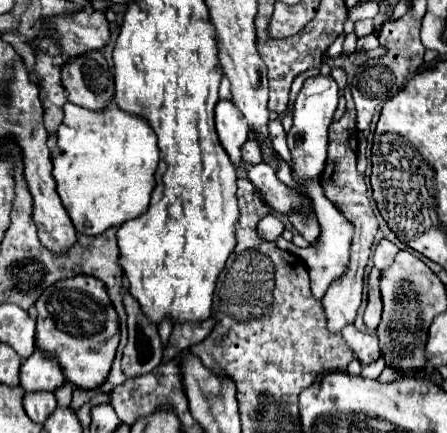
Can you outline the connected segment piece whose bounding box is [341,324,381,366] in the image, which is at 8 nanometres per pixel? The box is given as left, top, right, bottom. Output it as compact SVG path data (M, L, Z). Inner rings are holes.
M353 324L347 326L347 328L341 332L341 336L343 336L343 340L347 342L347 346L351 346L351 350L353 350L355 356L357 356L357 360L359 360L363 366L375 362L375 360L381 356L377 336L367 334L367 332L359 332Z

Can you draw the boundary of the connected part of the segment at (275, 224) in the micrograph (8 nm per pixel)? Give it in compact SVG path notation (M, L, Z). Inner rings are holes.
M265 216L259 224L257 224L257 232L263 240L277 240L283 234L283 222L277 216Z

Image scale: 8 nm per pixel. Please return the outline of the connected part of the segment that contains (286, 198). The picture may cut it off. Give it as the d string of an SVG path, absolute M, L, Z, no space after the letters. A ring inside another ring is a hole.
M243 162L243 166L247 168L247 178L255 184L255 188L259 188L259 194L265 198L269 208L277 210L279 214L289 214L291 208L295 208L297 204L301 204L305 200L295 190L291 190L283 182L279 182L275 176L275 168L271 168L269 164L263 162L263 164L251 166L251 164Z

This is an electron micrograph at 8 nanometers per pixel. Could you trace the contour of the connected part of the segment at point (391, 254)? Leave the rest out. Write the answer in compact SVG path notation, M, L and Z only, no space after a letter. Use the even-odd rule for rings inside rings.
M385 238L379 240L379 244L377 244L375 252L373 252L375 268L379 268L379 270L387 268L387 266L393 262L393 258L395 258L397 252L399 252L399 248L397 248L393 242L389 242L389 240L385 240Z

